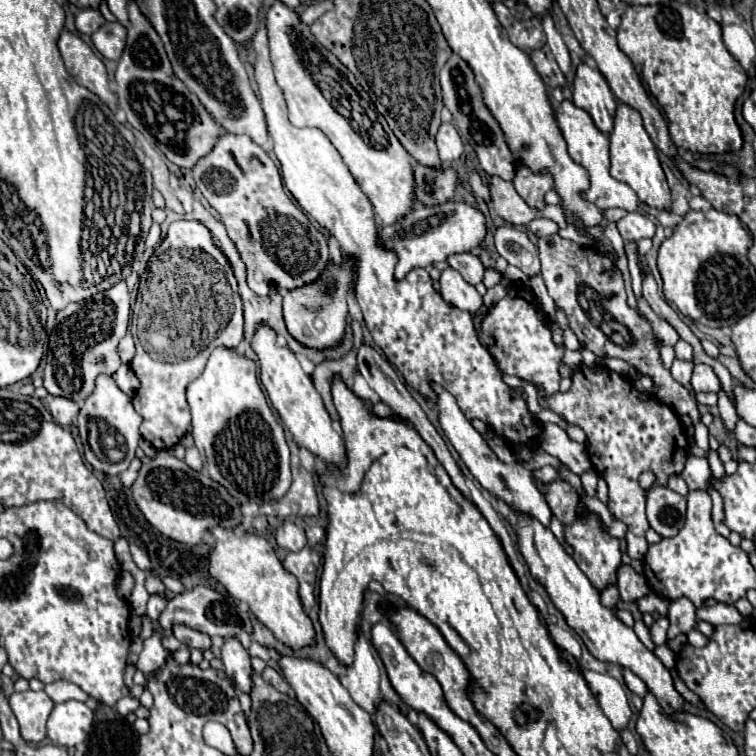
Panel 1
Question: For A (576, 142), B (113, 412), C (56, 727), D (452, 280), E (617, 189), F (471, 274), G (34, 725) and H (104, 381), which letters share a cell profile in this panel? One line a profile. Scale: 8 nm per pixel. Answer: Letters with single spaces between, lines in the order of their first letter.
A E
B H
C
D
F
G

